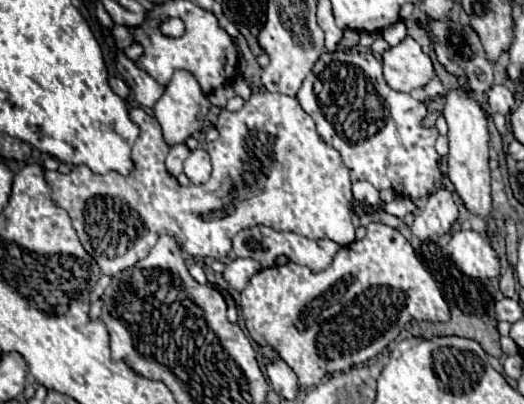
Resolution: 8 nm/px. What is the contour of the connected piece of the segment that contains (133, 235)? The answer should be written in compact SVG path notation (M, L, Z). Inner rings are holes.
M241 34L236 44L247 63L247 70L243 73L245 82L250 88L258 87L261 93L251 95L241 111L231 113L223 109L219 113L215 123L219 137L207 145L207 153L211 153L213 161L213 173L207 183L184 187L167 171L165 157L169 147L163 141L155 117L145 113L141 107L129 107L129 117L135 125L139 125L141 133L131 149L133 169L127 177L119 175L117 171L95 175L87 165L77 165L67 175L43 169L45 181L51 189L53 205L69 213L83 249L97 261L101 273L115 275L135 265L147 257L159 235L171 235L177 245L193 257L213 257L217 261L223 261L229 255L233 235L239 233L239 229L253 225L267 225L275 231L293 231L307 239L331 239L341 247L355 239L355 227L351 223L351 179L349 169L341 161L341 155L319 137L313 119L301 109L295 97L262 91L265 90L260 80L262 69L256 57Z

